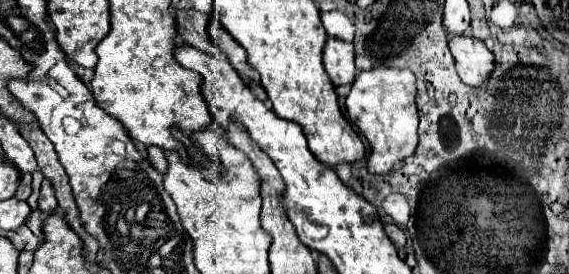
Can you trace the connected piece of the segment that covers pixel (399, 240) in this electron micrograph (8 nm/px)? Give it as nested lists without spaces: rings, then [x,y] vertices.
[[[386,224],[384,230],[386,230],[388,238],[394,242],[396,248],[404,248],[404,244],[406,244],[406,236],[404,236],[404,232],[402,232],[396,224]]]

